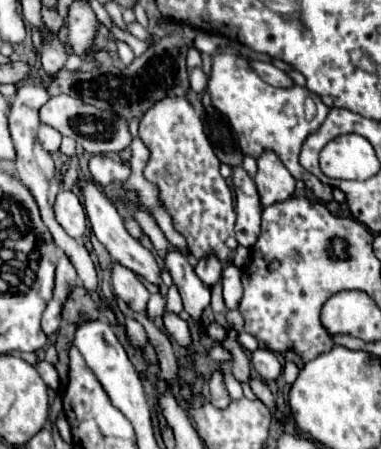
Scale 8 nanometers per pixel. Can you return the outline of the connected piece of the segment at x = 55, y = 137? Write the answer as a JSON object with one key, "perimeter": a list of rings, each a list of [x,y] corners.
{"perimeter":[[[41,125],[41,129],[39,129],[39,141],[41,141],[41,145],[43,145],[45,151],[55,153],[59,149],[59,145],[61,145],[61,133],[55,131],[49,125]]]}

